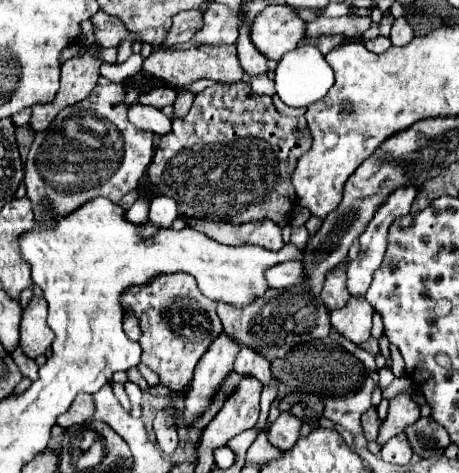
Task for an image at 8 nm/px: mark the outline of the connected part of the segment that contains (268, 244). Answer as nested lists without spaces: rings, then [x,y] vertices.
[[[184,218],[186,224],[200,232],[204,232],[208,238],[228,244],[228,246],[244,246],[254,244],[262,246],[266,250],[280,250],[284,246],[282,242],[282,230],[272,220],[256,220],[250,224],[228,224],[228,222],[212,222],[212,220],[200,220],[200,218]]]

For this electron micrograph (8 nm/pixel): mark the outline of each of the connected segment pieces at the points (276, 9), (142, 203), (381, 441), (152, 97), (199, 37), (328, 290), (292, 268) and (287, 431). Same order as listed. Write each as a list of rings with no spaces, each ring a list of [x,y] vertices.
[[[268,6],[256,16],[250,38],[260,54],[278,62],[304,38],[304,22],[290,6]]]
[[[139,196],[136,202],[126,210],[125,218],[128,221],[142,224],[148,219],[151,200],[146,196]]]
[[[404,390],[402,394],[394,396],[390,400],[390,410],[388,410],[388,420],[386,424],[380,426],[379,435],[376,442],[382,447],[384,444],[395,436],[410,422],[420,418],[418,404],[412,400],[412,390]]]
[[[164,86],[164,88],[156,88],[152,92],[148,92],[144,96],[144,104],[150,104],[150,106],[156,106],[156,108],[162,108],[166,104],[172,104],[174,102],[174,90]]]
[[[212,2],[204,12],[204,28],[194,36],[198,44],[236,44],[240,10]]]
[[[340,264],[332,272],[326,274],[324,288],[322,288],[322,300],[328,308],[328,312],[332,312],[332,310],[338,310],[338,308],[344,308],[348,298],[350,298],[350,294],[346,290],[346,272]]]
[[[286,262],[286,264],[270,268],[266,274],[268,274],[266,278],[268,278],[270,288],[290,288],[306,280],[302,262]]]
[[[284,412],[274,424],[270,424],[268,442],[280,452],[286,452],[296,444],[300,436],[300,428],[302,428],[302,422],[292,412]]]

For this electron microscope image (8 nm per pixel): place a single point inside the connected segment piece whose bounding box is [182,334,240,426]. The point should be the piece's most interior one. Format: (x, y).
(216, 364)

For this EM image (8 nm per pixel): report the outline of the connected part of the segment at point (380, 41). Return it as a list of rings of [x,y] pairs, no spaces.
[[[378,36],[378,38],[374,38],[374,40],[368,40],[368,42],[366,42],[366,48],[368,48],[370,52],[382,54],[382,52],[386,52],[386,50],[390,48],[390,40],[384,38],[384,36]]]

